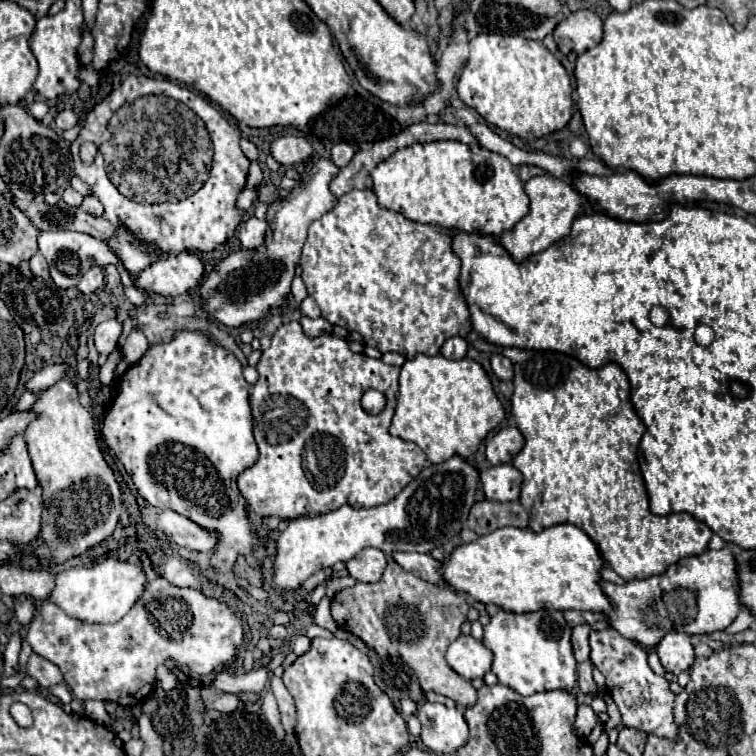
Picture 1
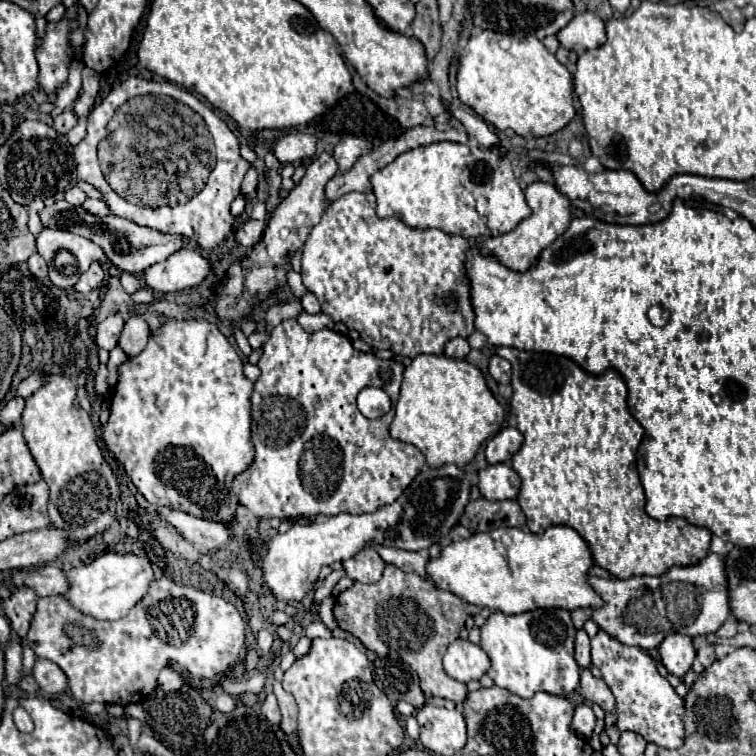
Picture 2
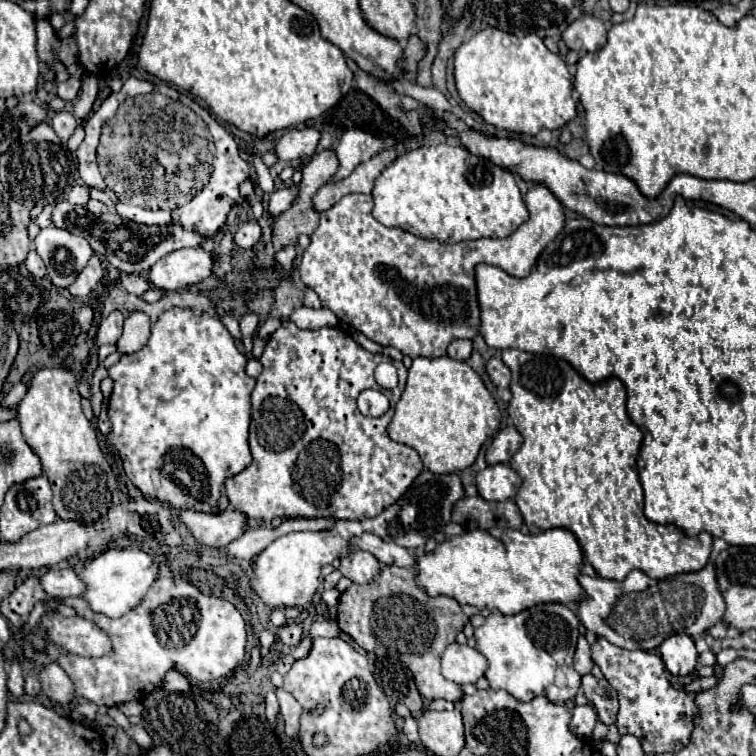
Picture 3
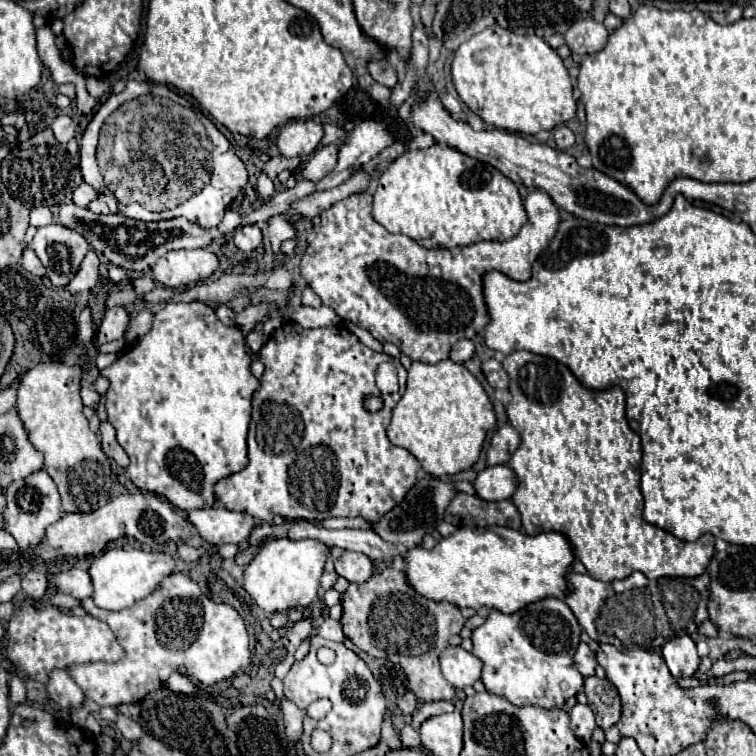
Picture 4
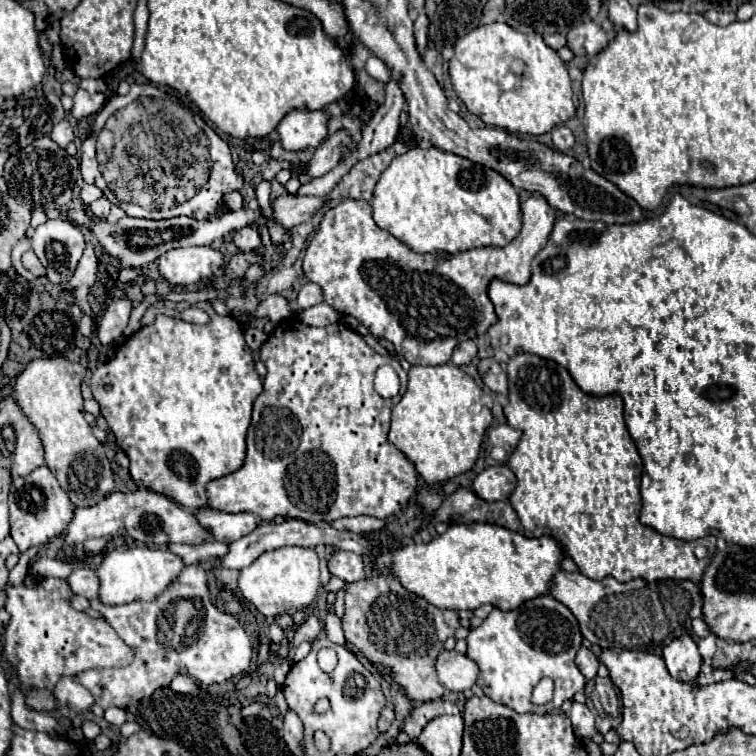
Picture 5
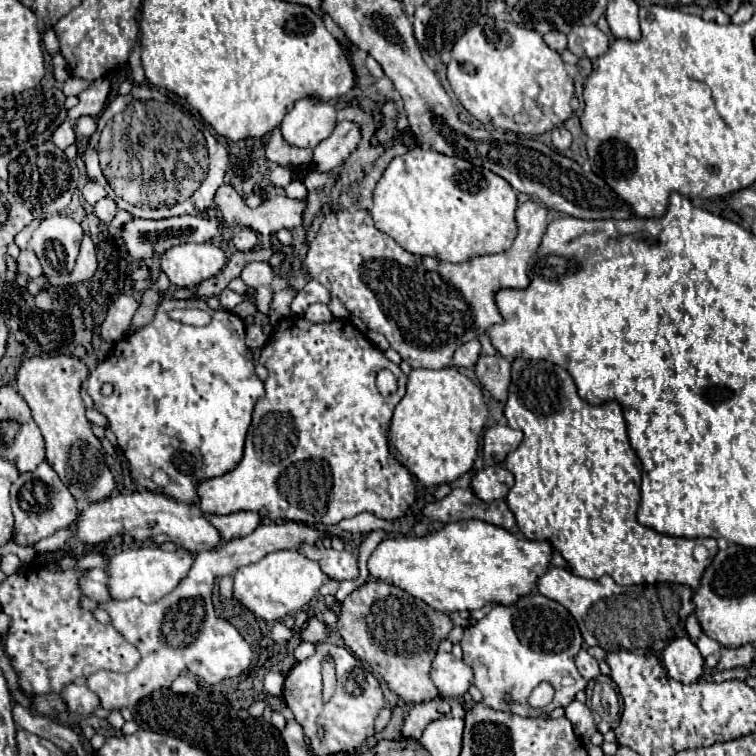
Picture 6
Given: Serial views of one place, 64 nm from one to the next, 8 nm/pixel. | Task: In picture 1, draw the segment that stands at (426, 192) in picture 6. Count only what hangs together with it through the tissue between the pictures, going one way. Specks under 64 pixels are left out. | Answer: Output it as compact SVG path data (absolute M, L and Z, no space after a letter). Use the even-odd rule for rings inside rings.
M438 140L438 142L426 142L426 144L400 148L388 160L382 160L372 170L370 176L374 182L378 204L382 208L402 212L410 220L416 220L422 224L442 226L450 230L464 230L470 234L478 232L478 234L488 234L488 236L498 238L502 232L510 230L520 218L528 214L530 200L510 160L486 148L478 148L476 152L472 152L470 146L462 142L454 142L454 140Z

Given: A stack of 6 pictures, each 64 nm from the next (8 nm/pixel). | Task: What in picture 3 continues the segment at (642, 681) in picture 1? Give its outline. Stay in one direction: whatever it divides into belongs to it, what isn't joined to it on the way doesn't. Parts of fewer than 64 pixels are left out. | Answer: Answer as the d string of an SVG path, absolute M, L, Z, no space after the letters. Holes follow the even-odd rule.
M598 636L592 644L592 660L600 666L608 684L618 692L620 712L616 726L620 734L634 734L642 742L646 754L678 752L688 744L694 728L692 716L698 714L694 694L672 688L658 654L646 650L624 650Z

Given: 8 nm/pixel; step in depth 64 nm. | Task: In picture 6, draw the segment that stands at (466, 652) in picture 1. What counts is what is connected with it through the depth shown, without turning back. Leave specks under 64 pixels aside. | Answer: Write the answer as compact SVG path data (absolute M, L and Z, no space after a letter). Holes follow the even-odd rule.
M438 652L432 662L432 680L442 696L458 698L472 684L472 668L450 652Z

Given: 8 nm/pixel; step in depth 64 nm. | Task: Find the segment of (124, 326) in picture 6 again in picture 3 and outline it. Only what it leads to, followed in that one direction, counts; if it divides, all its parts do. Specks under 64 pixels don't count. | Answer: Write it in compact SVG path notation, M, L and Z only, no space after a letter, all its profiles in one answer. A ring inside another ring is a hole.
M112 312L108 318L104 318L98 326L98 334L96 334L96 344L116 344L118 338L122 336L122 324L124 324L124 316L122 312Z

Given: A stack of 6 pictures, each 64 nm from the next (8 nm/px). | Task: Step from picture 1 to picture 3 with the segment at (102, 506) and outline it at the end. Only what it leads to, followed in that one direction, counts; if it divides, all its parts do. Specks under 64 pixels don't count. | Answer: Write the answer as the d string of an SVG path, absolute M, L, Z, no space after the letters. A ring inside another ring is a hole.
M42 368L28 382L28 394L18 404L18 422L28 446L42 462L54 498L52 506L60 520L92 524L112 506L112 492L118 488L116 476L104 458L98 436L80 408L78 380L66 368Z

